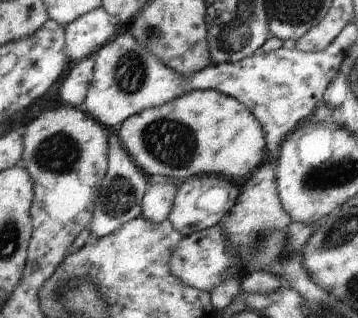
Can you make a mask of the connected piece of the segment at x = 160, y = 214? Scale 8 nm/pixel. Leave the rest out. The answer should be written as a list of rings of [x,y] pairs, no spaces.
[[[171,182],[153,184],[142,198],[141,217],[155,224],[167,220],[177,191],[177,185]]]

